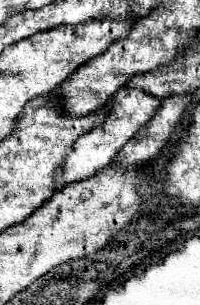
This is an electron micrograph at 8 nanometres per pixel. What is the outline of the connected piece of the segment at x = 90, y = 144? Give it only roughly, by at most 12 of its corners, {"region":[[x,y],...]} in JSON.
{"region":[[121,89],[105,125],[77,139],[59,189],[87,179],[161,107],[151,93]]}

